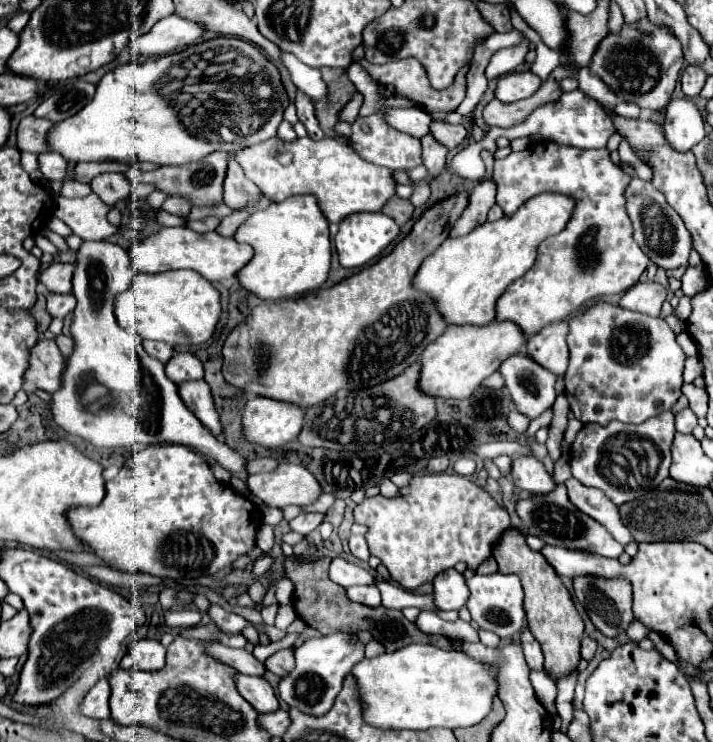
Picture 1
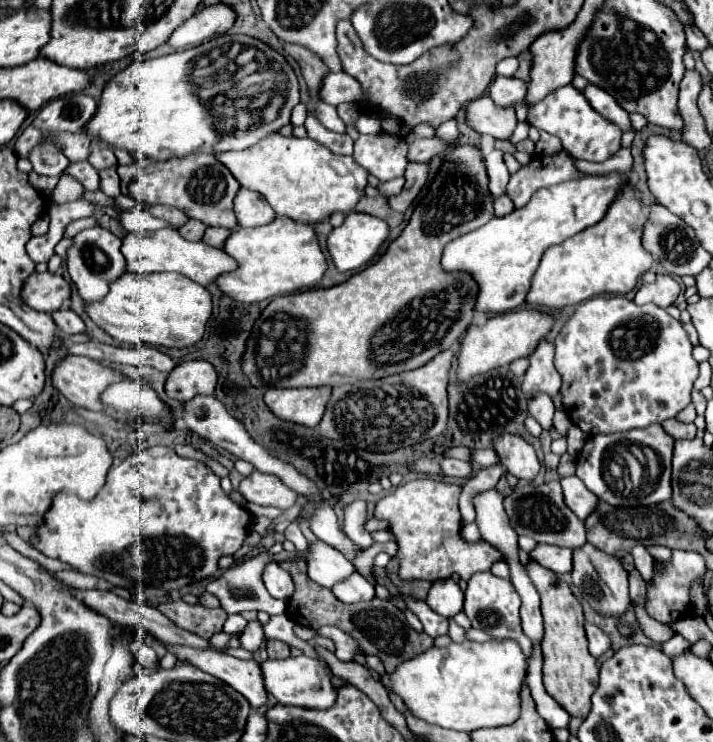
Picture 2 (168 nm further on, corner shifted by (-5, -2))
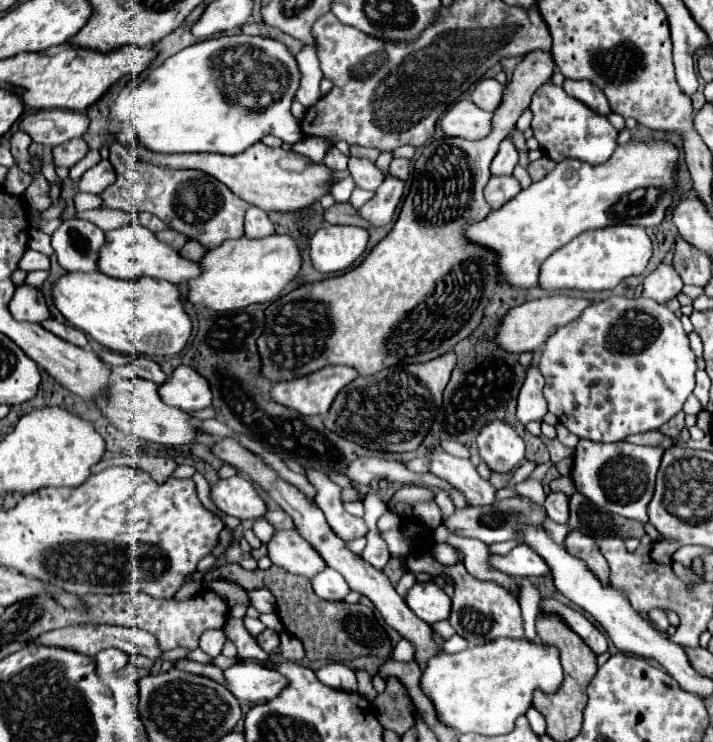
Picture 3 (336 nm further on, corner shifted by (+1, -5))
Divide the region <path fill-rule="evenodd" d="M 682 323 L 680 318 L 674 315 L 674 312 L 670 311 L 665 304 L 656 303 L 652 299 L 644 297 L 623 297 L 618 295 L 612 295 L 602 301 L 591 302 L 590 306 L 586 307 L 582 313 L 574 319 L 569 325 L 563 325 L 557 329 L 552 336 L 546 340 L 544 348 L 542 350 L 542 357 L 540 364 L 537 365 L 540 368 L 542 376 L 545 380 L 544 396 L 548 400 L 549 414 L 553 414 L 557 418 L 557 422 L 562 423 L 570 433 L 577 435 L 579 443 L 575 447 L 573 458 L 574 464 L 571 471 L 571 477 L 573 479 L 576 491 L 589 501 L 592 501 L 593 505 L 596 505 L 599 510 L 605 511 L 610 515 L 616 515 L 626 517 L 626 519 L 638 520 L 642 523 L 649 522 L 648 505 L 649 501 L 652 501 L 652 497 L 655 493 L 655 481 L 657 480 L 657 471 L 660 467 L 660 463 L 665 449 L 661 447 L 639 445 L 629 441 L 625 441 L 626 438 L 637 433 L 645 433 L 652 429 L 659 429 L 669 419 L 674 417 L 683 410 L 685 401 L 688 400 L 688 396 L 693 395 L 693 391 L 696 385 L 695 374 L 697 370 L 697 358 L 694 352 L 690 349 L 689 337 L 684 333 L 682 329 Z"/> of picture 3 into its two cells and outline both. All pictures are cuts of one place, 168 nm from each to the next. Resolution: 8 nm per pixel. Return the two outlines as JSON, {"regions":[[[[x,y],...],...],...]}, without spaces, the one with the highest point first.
{"regions":[[[[612,295],[607,299],[602,299],[602,301],[591,302],[590,306],[586,307],[574,321],[558,328],[544,344],[540,364],[537,366],[545,380],[543,390],[546,400],[548,400],[549,414],[553,414],[557,418],[557,422],[562,423],[570,433],[577,435],[578,438],[596,442],[623,441],[637,433],[659,429],[683,410],[685,401],[688,400],[688,396],[693,395],[696,385],[697,358],[690,349],[689,337],[684,333],[682,327],[680,318],[674,315],[674,312],[670,311],[665,304],[656,303],[652,299]]],[[[579,438],[571,471],[576,491],[610,515],[649,522],[648,505],[655,493],[657,471],[665,449],[629,441],[596,442]]]]}

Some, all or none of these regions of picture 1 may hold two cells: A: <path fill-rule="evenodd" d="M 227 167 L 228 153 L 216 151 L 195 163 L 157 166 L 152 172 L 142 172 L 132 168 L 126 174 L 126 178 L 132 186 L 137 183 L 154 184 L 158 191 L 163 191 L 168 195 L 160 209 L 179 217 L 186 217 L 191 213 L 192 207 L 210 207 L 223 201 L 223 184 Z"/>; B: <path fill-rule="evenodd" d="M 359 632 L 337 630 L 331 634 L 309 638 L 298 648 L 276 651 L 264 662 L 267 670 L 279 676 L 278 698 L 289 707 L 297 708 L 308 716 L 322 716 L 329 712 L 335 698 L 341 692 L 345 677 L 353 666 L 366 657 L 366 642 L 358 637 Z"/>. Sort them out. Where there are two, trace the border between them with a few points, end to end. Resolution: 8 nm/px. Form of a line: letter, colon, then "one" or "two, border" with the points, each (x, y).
A: two, border (168, 195), (184, 195), (194, 206)
B: two, border (294, 649), (293, 669), (280, 679)

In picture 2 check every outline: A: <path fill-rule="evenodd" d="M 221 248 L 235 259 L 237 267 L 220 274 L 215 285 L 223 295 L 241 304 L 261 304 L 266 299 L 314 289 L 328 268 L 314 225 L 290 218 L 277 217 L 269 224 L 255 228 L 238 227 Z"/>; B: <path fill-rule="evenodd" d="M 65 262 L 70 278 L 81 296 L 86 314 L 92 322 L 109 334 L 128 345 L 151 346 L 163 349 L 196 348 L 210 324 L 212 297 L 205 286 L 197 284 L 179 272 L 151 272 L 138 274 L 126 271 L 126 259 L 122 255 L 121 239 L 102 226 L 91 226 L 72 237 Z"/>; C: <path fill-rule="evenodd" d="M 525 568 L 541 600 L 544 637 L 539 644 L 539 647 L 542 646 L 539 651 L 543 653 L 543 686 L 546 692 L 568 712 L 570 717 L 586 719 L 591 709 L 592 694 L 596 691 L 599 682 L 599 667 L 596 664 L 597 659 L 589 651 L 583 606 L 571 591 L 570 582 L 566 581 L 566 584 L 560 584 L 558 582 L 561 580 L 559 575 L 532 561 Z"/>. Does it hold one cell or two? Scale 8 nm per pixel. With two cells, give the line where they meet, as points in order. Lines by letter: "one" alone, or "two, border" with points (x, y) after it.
A: one
B: two, border (125, 271), (108, 285), (107, 292), (99, 300), (85, 303)
C: one

